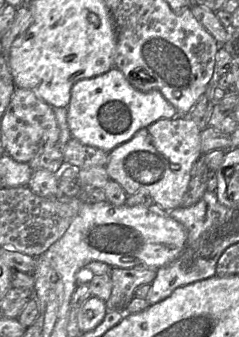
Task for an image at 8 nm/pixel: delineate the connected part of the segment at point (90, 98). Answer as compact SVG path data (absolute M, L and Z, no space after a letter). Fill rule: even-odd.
M115 67L96 77L81 79L74 83L71 89L70 102L67 106L67 124L71 136L84 145L98 148L107 153L131 140L139 130L147 128L160 119L171 119L177 115L176 108L164 98L161 92L137 90Z

